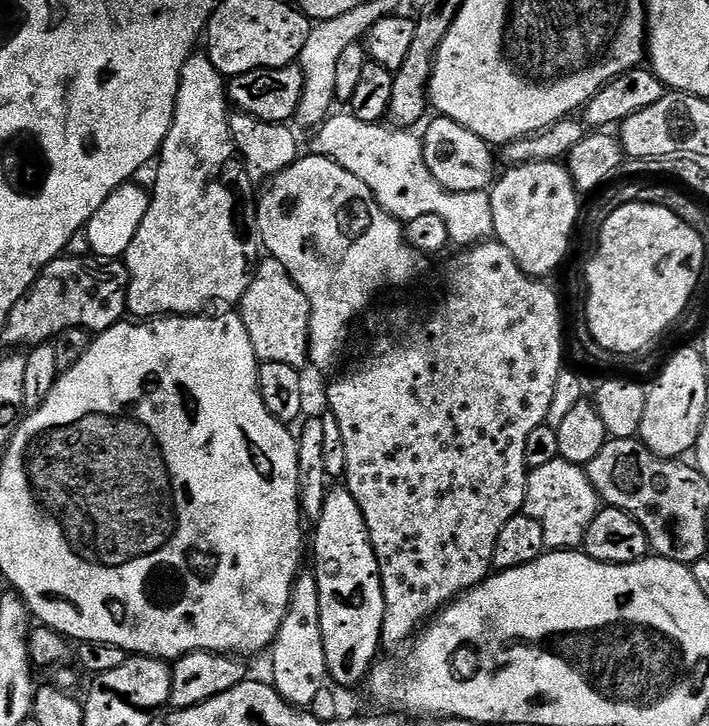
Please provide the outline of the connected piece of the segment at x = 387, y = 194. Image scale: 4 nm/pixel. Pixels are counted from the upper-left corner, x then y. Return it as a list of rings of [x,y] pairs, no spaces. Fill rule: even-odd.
[[[350,114],[332,116],[316,132],[311,151],[325,156],[338,166],[350,170],[354,178],[362,178],[374,194],[374,198],[395,220],[407,222],[421,214],[438,214],[446,222],[449,241],[457,249],[483,244],[494,236],[494,210],[492,198],[487,191],[456,193],[444,189],[423,158],[423,142],[415,131],[387,123],[358,122]]]

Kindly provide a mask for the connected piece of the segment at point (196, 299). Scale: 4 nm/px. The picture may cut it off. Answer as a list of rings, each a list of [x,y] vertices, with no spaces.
[[[193,54],[189,56],[180,71],[180,81],[178,82],[178,98],[174,106],[174,118],[170,130],[164,139],[164,145],[160,148],[160,155],[156,168],[156,185],[151,185],[150,199],[146,218],[142,218],[142,226],[138,226],[138,234],[134,234],[134,242],[130,242],[128,251],[124,253],[122,259],[128,265],[128,312],[136,315],[136,318],[159,318],[162,316],[203,316],[205,314],[223,314],[235,309],[239,305],[240,299],[246,294],[246,290],[252,281],[254,271],[254,259],[248,253],[248,248],[244,245],[242,237],[236,233],[236,200],[232,197],[232,192],[220,181],[220,171],[228,164],[228,159],[234,156],[232,146],[232,135],[230,134],[230,101],[226,87],[226,78],[216,69],[214,62],[206,54]]]

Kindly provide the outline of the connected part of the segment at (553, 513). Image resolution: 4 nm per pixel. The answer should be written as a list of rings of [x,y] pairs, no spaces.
[[[556,459],[531,469],[523,511],[544,531],[544,547],[548,550],[576,550],[583,545],[584,535],[600,511],[602,501],[581,465]]]

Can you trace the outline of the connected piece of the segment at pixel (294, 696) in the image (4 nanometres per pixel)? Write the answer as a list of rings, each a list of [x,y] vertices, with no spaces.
[[[301,571],[292,587],[290,606],[276,639],[270,645],[272,652],[271,683],[291,704],[305,710],[311,709],[318,690],[329,683],[326,666],[326,649],[322,647],[322,609],[318,606],[318,582],[311,571]]]

